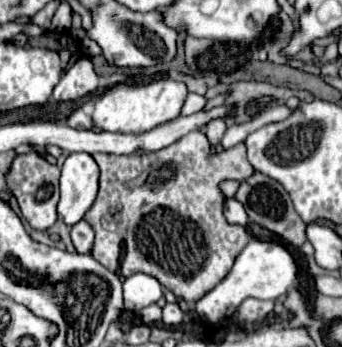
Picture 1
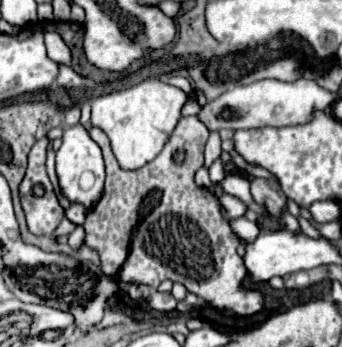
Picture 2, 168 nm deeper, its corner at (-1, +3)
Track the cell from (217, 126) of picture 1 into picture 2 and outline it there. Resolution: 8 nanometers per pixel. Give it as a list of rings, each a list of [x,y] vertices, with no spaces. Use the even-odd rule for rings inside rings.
[[[212,132],[210,138],[208,138],[208,142],[206,142],[206,162],[204,162],[206,168],[210,168],[210,164],[220,156],[220,152],[222,152],[220,144],[222,144],[220,134],[218,132]]]

